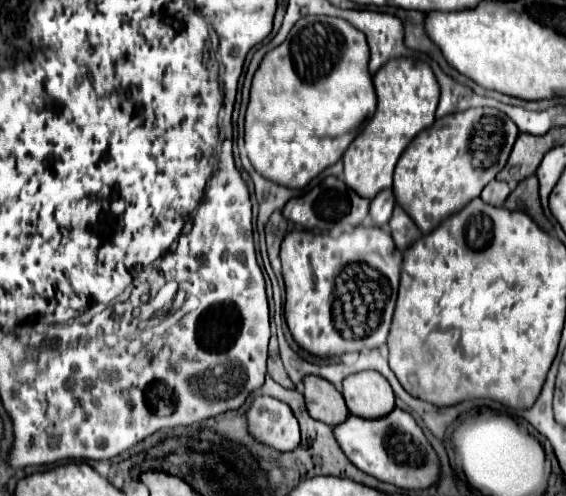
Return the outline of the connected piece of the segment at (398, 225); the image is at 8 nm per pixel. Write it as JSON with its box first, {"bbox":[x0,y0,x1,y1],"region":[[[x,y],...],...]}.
{"bbox":[389,206,421,252],"region":[[[401,206],[395,208],[391,220],[389,220],[389,228],[391,228],[391,236],[395,240],[395,246],[403,252],[413,240],[417,240],[421,236],[421,230],[411,222],[411,218],[405,214],[405,210]]]}

